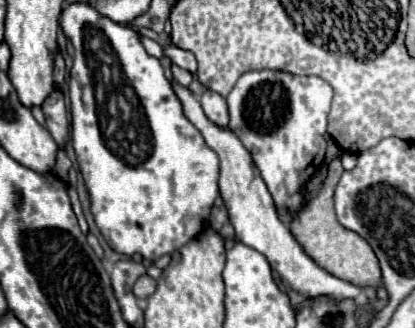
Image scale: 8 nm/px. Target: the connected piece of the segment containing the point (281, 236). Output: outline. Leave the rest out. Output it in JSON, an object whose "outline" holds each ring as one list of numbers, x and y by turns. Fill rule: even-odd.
{"outline":[[168,71,168,79,172,81,172,87,176,91,176,95,180,97,182,105,184,105,184,115,196,125,196,129,202,133,206,145,218,155,220,159,220,195,228,207,228,213,230,213,230,221,234,223,234,229,236,229,236,239,256,251,260,251,270,267,284,279,290,283,290,287,308,297,308,299,316,299,316,297,326,297,330,301,340,301,340,299,356,299,362,289,348,283,348,281,342,281,334,275,330,275,328,271,324,271,322,267,318,267,304,251,302,247,298,245,298,241,292,237,290,229,280,221,278,217,278,211,276,211,276,205,274,205,274,199,270,195,270,191,266,189,262,177,260,177,260,171,254,167,254,161,248,153,248,149,242,145,242,141,230,131,230,129,222,129,218,125,214,125,212,121,208,121,208,117,204,115,198,99,192,95,190,89,178,85,170,71]]}

